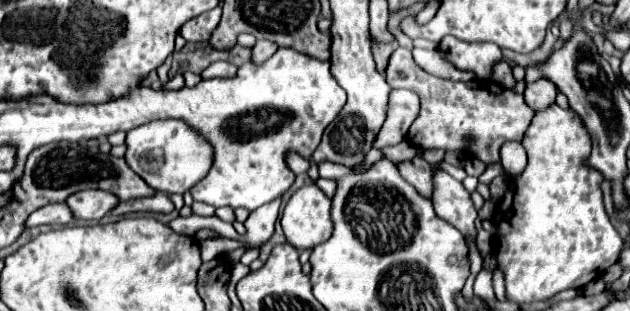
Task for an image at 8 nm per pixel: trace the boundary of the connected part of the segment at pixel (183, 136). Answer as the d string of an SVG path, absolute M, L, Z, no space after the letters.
M156 120L126 134L126 162L128 166L156 192L184 194L200 182L212 166L212 148L198 134L180 120Z

